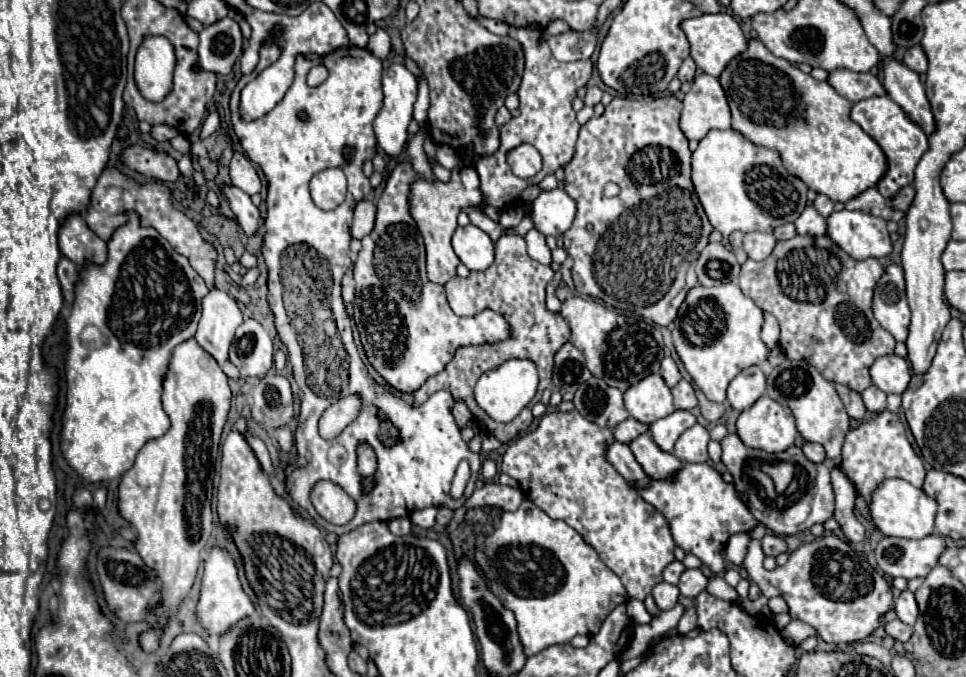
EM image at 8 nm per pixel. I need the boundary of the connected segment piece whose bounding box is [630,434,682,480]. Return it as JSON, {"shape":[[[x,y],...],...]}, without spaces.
{"shape":[[[648,434],[638,436],[630,444],[630,450],[652,480],[672,480],[676,470],[680,470],[682,466],[682,462],[674,454],[660,450]]]}

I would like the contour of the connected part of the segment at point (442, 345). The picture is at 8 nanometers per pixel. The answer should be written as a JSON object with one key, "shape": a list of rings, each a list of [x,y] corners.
{"shape":[[[400,162],[388,182],[386,188],[378,200],[378,214],[374,230],[362,238],[362,250],[358,252],[358,260],[354,264],[354,280],[356,280],[356,300],[354,300],[354,322],[360,332],[360,340],[366,352],[368,362],[374,366],[374,370],[398,392],[416,392],[430,376],[444,370],[444,366],[454,358],[454,352],[462,346],[472,344],[494,344],[502,342],[510,334],[510,326],[502,314],[496,314],[494,310],[482,310],[480,314],[472,318],[456,316],[448,302],[444,288],[440,284],[434,284],[426,276],[426,252],[420,232],[416,230],[416,224],[412,222],[412,216],[408,214],[408,194],[410,184],[416,180],[416,172],[410,162]]]}

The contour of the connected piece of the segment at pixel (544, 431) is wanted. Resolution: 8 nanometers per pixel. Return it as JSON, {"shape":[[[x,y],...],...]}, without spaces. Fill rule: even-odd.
{"shape":[[[578,410],[572,412],[548,412],[542,416],[540,424],[518,438],[506,452],[500,464],[504,474],[510,474],[518,484],[524,496],[534,502],[542,512],[550,518],[560,518],[568,526],[572,526],[586,544],[590,544],[600,560],[620,576],[628,598],[644,600],[652,588],[662,582],[662,570],[674,562],[674,538],[670,534],[666,518],[642,496],[634,486],[630,486],[612,464],[606,460],[606,448],[614,442],[614,434],[610,428],[600,428],[594,422],[588,422],[580,416]]]}

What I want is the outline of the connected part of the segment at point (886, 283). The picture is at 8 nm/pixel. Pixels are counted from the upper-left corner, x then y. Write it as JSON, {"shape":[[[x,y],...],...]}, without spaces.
{"shape":[[[900,264],[886,266],[882,278],[874,288],[872,312],[882,328],[886,328],[898,342],[906,340],[910,326],[910,308],[906,302],[904,272]]]}

